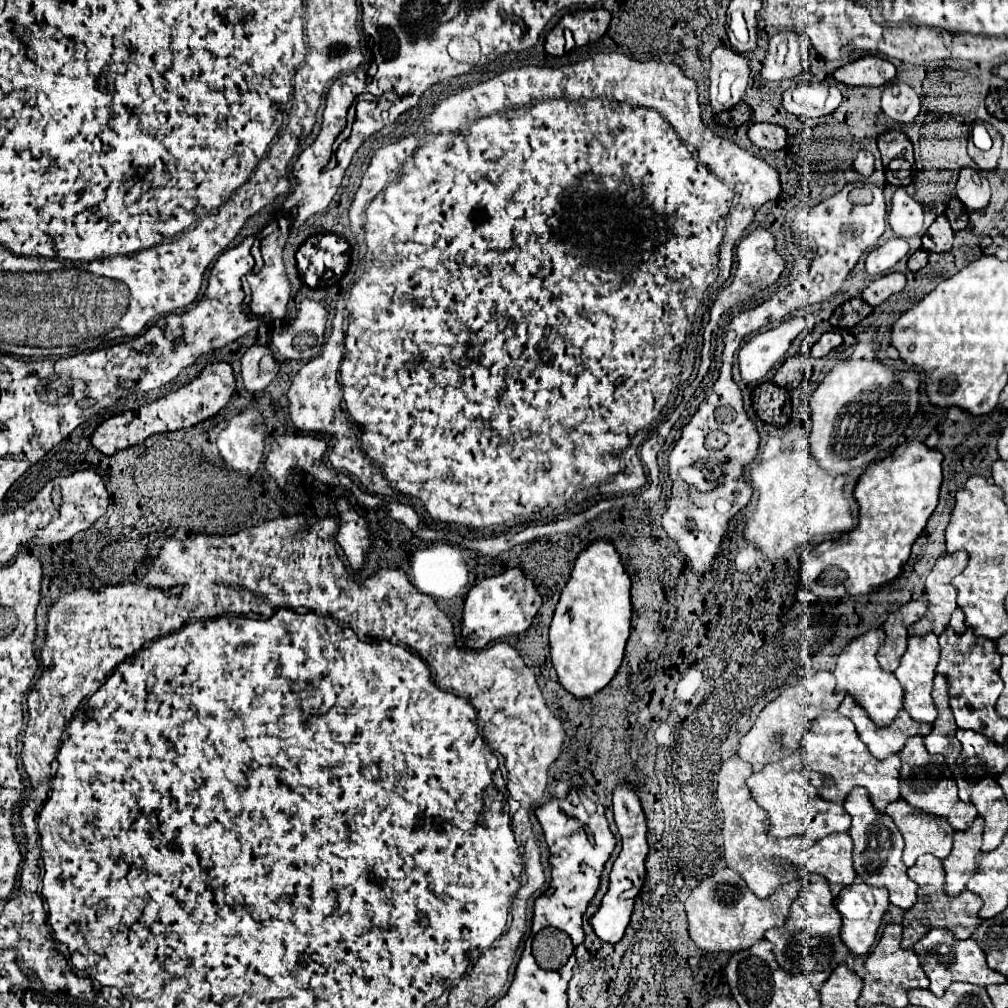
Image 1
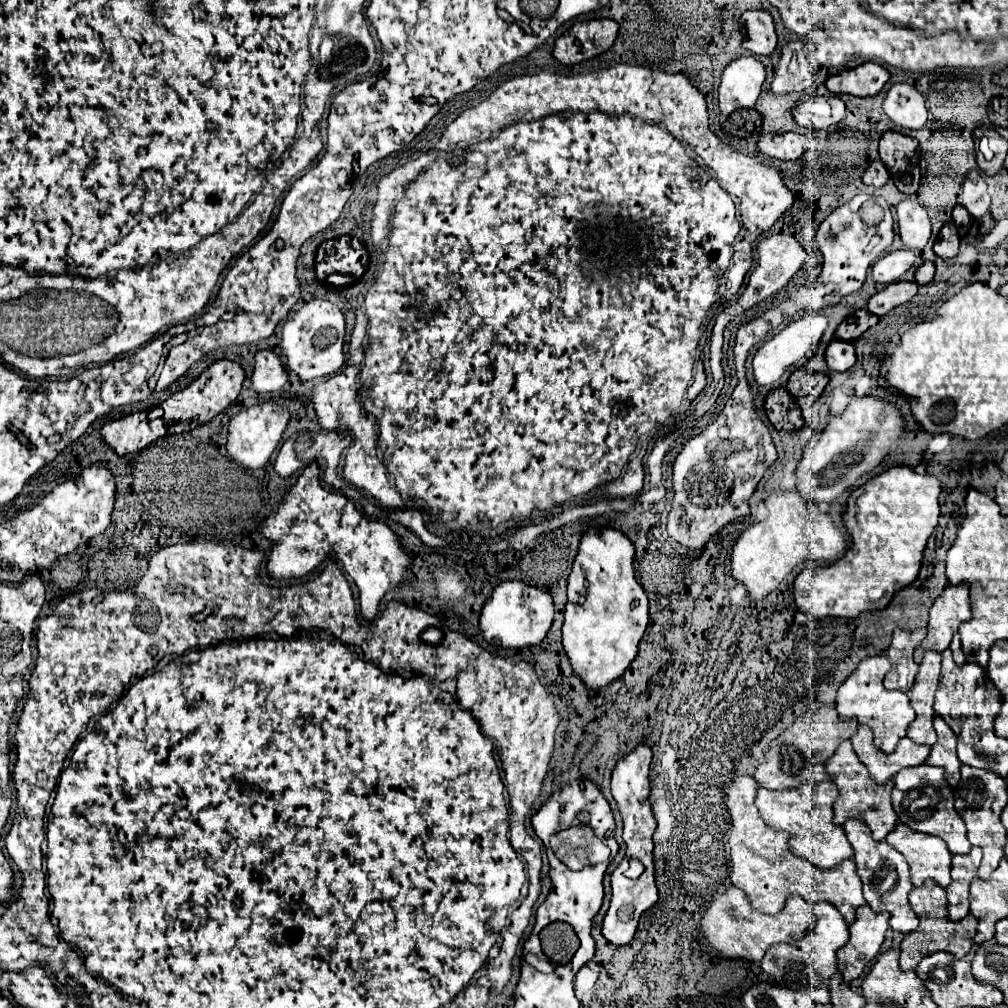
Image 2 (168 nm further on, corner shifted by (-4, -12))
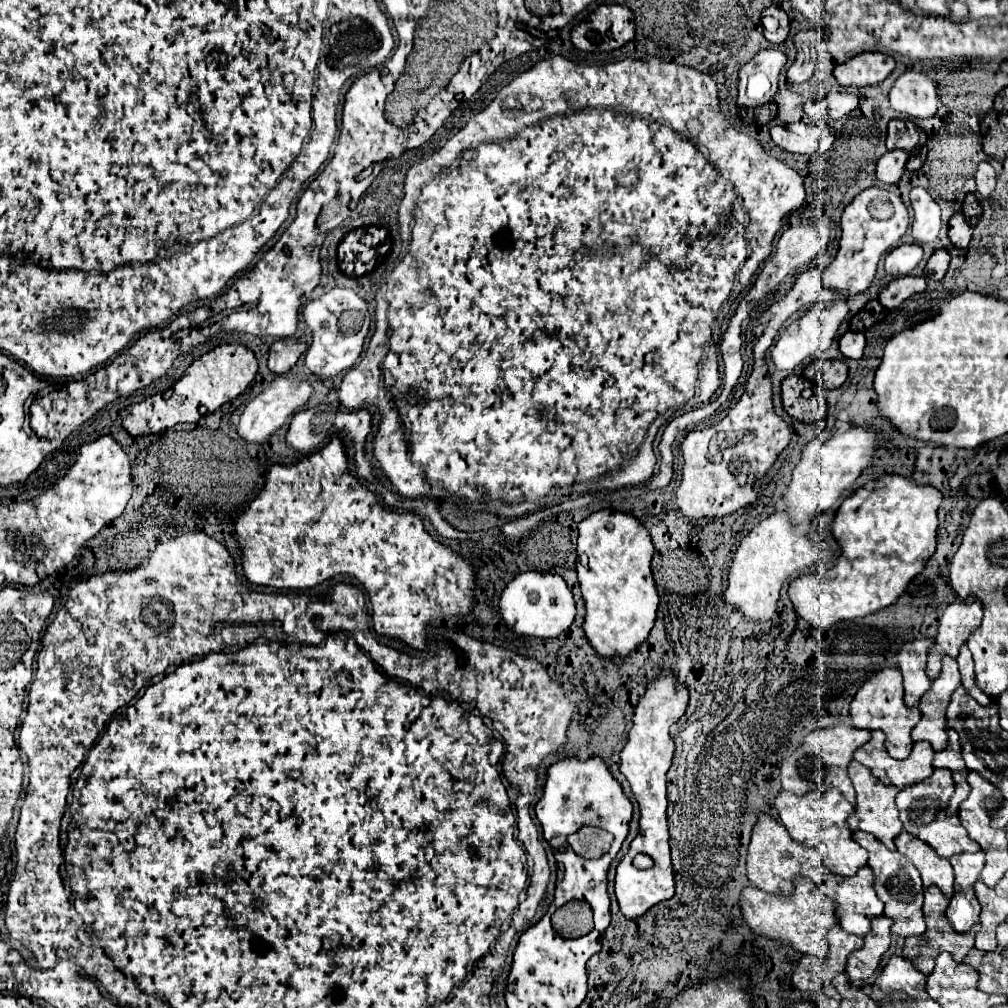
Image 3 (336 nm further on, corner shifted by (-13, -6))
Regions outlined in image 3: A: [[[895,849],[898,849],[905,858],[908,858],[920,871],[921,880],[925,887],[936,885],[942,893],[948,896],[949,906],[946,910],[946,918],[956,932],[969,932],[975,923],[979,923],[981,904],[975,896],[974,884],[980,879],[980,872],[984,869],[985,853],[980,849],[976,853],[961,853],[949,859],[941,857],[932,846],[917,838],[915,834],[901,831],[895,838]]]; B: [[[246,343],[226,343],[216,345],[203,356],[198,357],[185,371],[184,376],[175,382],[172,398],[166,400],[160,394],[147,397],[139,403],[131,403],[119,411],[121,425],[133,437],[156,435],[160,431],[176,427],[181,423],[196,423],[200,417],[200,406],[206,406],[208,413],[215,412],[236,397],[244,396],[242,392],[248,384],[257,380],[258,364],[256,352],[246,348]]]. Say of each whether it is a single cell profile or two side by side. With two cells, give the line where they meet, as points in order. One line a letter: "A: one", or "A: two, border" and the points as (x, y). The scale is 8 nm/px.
A: two, border (949, 859), (953, 870), (953, 891), (952, 895), (948, 898)
B: one

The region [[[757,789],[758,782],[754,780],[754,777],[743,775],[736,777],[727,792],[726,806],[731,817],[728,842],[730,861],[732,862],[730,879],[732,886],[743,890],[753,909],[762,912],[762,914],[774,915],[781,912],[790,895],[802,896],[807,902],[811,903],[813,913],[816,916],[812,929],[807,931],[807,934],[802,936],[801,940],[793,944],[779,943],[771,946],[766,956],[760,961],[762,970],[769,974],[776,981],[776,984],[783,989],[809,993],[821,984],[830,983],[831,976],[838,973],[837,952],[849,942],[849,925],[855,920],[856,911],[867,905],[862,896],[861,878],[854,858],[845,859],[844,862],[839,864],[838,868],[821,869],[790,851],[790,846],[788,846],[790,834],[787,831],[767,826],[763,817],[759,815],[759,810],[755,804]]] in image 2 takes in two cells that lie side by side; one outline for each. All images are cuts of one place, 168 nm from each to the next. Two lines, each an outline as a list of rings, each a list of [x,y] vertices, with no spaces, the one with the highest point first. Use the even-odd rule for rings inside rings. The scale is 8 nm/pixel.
[[[743,775],[734,780],[728,789],[726,806],[731,817],[729,842],[732,886],[740,888],[748,897],[753,909],[762,914],[774,915],[785,907],[790,895],[802,896],[812,904],[825,902],[839,910],[847,925],[855,920],[856,911],[867,905],[862,896],[862,882],[854,858],[845,859],[838,868],[821,869],[790,851],[790,834],[771,828],[759,815],[755,804],[758,782]]]
[[[825,902],[812,904],[816,916],[814,925],[801,940],[793,944],[779,943],[770,947],[760,962],[762,970],[769,974],[783,989],[811,992],[821,984],[830,983],[837,970],[837,952],[849,942],[849,925],[839,910]]]

